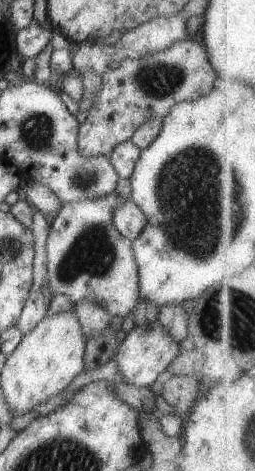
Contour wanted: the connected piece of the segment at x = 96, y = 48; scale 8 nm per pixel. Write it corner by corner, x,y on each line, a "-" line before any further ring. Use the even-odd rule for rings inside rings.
71,42
68,50
71,50
72,67
81,74
86,70
93,70
96,75
100,76
118,65
120,61
113,56
113,46
99,43
78,45

